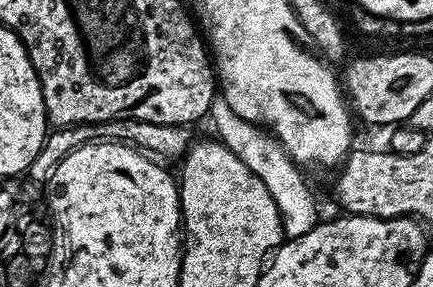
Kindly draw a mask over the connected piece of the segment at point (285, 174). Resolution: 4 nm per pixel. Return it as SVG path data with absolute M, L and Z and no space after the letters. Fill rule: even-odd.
M221 95L215 96L213 105L210 107L210 121L213 121L218 132L219 140L225 144L230 151L236 153L244 165L248 165L256 177L264 181L265 188L272 193L276 201L278 212L281 215L282 231L287 238L303 236L319 222L320 215L314 201L314 197L304 181L304 174L297 164L286 154L283 145L275 136L261 128L237 117L228 105L228 101Z

